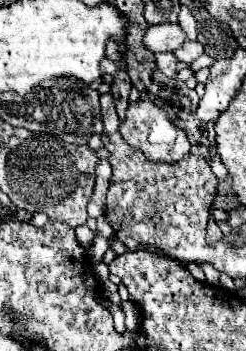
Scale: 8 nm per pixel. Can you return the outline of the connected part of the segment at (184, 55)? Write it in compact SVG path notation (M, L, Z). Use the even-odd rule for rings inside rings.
M187 40L179 50L175 50L175 56L177 56L181 62L185 62L185 64L191 64L191 62L197 60L201 54L203 54L203 46L201 46L199 42L191 42L191 40Z

